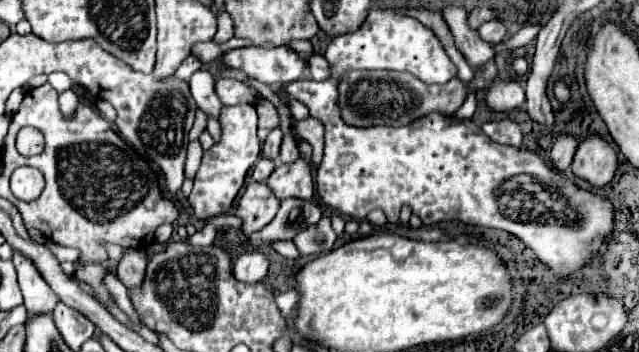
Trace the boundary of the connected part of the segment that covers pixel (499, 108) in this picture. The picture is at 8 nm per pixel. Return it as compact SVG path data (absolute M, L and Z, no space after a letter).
M494 81L486 93L486 101L492 111L504 113L514 111L524 105L524 89L520 83L506 83L506 81Z

